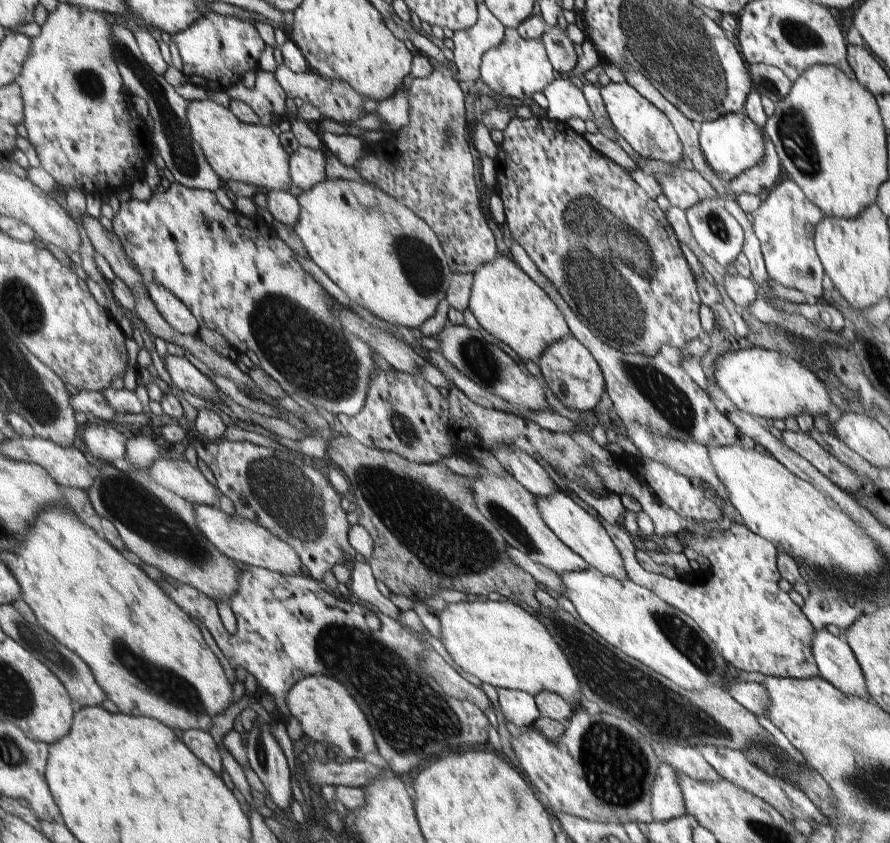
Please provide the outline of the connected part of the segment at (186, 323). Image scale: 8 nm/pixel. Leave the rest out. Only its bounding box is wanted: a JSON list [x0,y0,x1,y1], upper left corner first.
[147,282,199,336]

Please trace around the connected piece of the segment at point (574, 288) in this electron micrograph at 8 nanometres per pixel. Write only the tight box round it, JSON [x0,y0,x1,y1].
[493,116,701,358]

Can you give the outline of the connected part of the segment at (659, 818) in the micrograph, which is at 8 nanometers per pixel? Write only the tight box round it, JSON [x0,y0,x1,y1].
[649,764,685,822]

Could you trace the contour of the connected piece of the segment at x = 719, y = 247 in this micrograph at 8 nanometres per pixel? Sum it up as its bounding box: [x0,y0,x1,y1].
[685,198,745,268]

